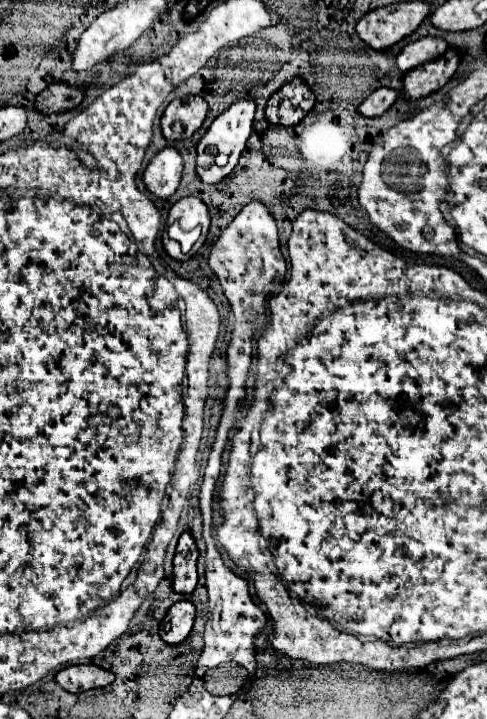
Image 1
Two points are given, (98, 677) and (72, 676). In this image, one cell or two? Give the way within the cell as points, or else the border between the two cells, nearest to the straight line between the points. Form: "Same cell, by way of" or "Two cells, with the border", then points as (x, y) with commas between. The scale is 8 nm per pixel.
Same cell, by way of (85, 676)

